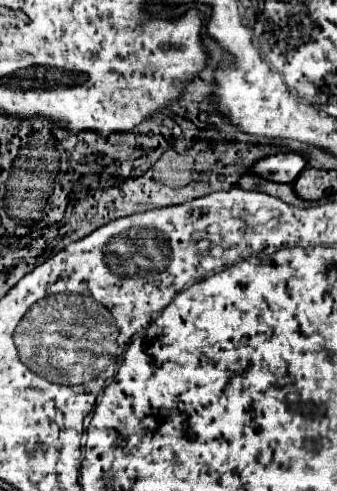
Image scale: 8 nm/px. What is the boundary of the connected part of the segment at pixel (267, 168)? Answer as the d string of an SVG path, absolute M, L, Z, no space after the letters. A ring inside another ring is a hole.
M291 151L291 153L279 153L257 161L253 165L253 173L259 173L263 179L271 179L279 183L293 183L305 165L307 165L305 155Z

